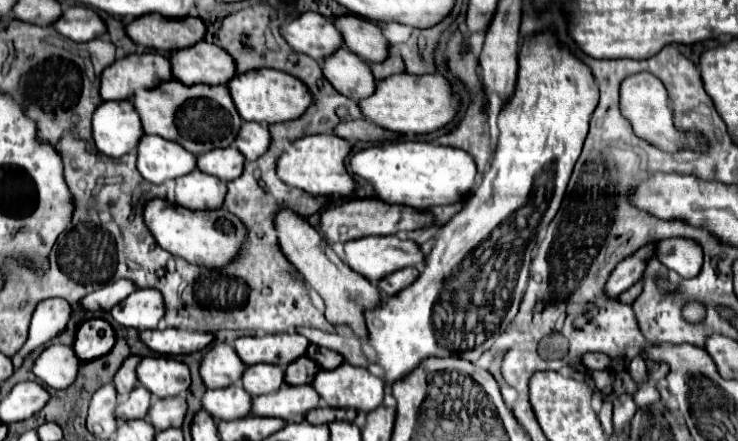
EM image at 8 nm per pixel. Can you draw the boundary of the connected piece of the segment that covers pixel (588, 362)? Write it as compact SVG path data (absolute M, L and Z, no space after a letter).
M584 353L582 363L588 369L606 369L606 367L610 367L612 359L608 355L604 355L604 353Z

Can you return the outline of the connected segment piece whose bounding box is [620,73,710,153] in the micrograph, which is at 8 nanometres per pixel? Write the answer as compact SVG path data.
M634 73L628 75L620 83L620 113L628 123L632 125L634 133L640 139L646 139L650 145L658 147L660 151L666 153L676 153L676 151L694 151L694 153L706 153L710 147L710 139L706 135L694 135L692 131L682 131L674 125L674 115L670 107L670 97L666 87L660 83L658 77L652 73Z

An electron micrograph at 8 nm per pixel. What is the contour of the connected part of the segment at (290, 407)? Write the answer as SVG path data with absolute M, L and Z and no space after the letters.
M282 385L268 395L252 397L252 411L260 417L280 417L286 423L302 423L306 411L318 407L318 393L310 385Z

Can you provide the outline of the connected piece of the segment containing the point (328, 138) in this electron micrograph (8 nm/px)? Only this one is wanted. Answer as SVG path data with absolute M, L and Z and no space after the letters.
M308 135L290 143L276 161L276 171L280 181L290 187L302 189L310 195L332 195L348 197L354 191L354 181L344 167L344 159L350 153L350 143L336 135Z

